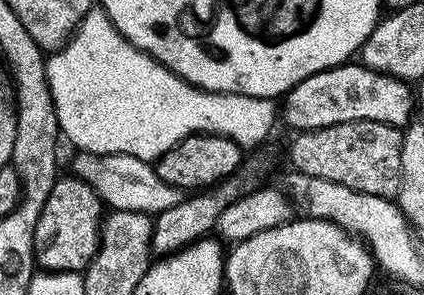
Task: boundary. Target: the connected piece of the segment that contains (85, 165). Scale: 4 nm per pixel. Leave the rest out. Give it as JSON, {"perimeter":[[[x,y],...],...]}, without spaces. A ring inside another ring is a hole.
{"perimeter":[[[82,151],[74,156],[72,174],[78,179],[85,179],[106,208],[155,217],[173,205],[179,205],[183,198],[182,191],[175,185],[167,185],[167,181],[159,177],[156,166],[148,159],[131,157],[127,153],[96,155],[90,151]]]}

